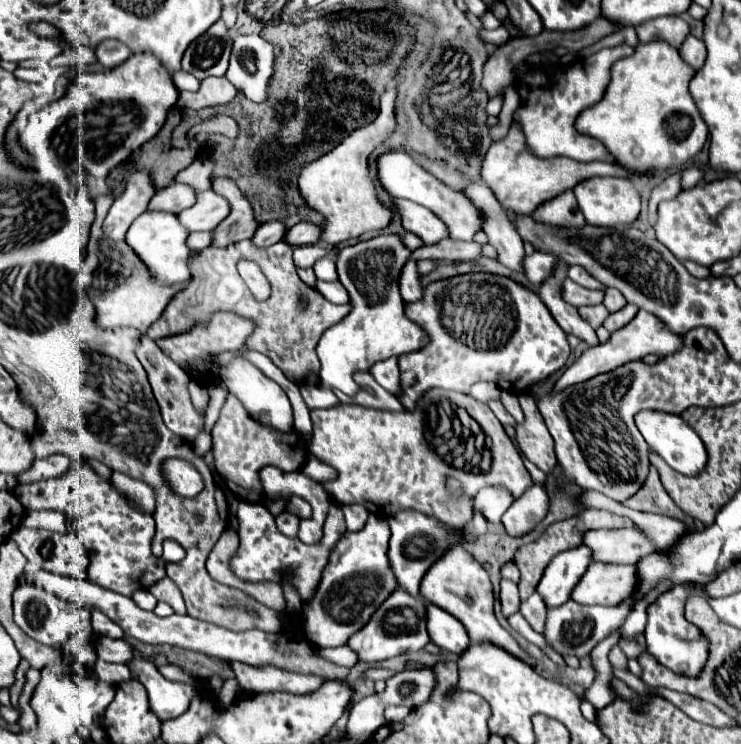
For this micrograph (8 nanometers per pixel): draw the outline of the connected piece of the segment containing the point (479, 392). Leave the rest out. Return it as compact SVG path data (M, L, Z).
M477 382L470 389L470 395L478 401L488 403L490 400L499 399L501 389L491 382L486 385Z

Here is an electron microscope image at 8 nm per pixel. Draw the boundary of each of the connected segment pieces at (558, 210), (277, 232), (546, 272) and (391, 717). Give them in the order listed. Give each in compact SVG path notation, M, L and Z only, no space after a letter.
M566 190L564 194L556 196L554 200L548 200L532 216L534 216L534 220L546 220L546 224L554 224L554 226L566 224L566 226L578 228L584 224L584 216L576 204L572 190Z
M266 222L266 224L260 224L252 242L258 246L272 246L274 242L282 240L284 234L286 234L286 226L282 222Z
M534 252L530 256L526 256L526 278L528 282L538 286L548 277L550 277L557 265L558 258L556 256L546 256L544 252Z
M390 706L385 709L384 717L388 723L401 722L410 713L406 706Z

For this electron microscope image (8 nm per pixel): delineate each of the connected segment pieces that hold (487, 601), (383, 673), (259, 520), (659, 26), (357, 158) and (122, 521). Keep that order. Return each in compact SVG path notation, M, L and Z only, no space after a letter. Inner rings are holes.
M454 546L450 552L446 552L446 556L442 556L442 560L438 560L422 578L420 584L420 594L424 596L426 602L436 604L438 608L446 610L448 614L452 614L456 620L460 620L470 636L472 644L494 644L502 650L506 650L508 654L512 654L514 658L526 662L528 666L536 668L538 662L518 646L518 642L498 624L492 604L494 604L494 590L492 590L492 582L488 578L488 572L474 560L468 556L468 552L462 546Z
M368 668L364 673L363 677L371 679L373 681L377 680L388 680L396 674L396 670L386 670L386 668Z
M240 502L240 506L238 506L240 546L238 546L238 552L230 558L230 570L240 580L246 580L246 582L276 582L276 584L282 584L282 580L286 578L298 590L298 596L304 604L304 602L312 600L320 582L302 582L302 580L306 580L310 574L314 574L318 564L324 564L324 568L326 568L330 552L334 550L336 542L342 538L344 532L346 532L344 514L342 514L338 504L330 504L322 542L314 544L314 546L306 546L306 544L300 544L298 538L284 536L276 528L274 516L266 508L262 508L262 504ZM284 574L288 574L288 576L284 576Z
M666 16L666 18L654 18L654 20L646 20L638 24L636 34L640 42L666 40L674 48L680 48L680 44L690 34L690 26L680 16Z
M392 82L382 94L382 106L378 118L372 124L350 132L340 146L336 146L332 152L324 154L322 158L314 160L314 164L308 164L298 178L298 186L304 200L314 210L322 212L326 218L322 240L328 244L340 244L350 238L358 238L364 232L382 230L392 220L392 210L382 204L378 192L374 190L374 182L368 170L368 156L378 144L388 140L396 128L396 94L398 94L398 82Z
M74 462L70 470L58 478L20 484L14 496L28 510L56 510L68 518L70 530L88 550L88 580L92 584L122 596L132 596L136 590L150 588L166 576L162 558L152 556L150 550L154 536L152 514L142 512L132 500L124 498L120 490L110 480L98 476L88 462Z

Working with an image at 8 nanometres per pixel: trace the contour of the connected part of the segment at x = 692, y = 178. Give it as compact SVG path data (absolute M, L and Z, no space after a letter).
M690 168L690 170L682 172L682 190L696 186L700 180L702 180L702 172L698 168Z

